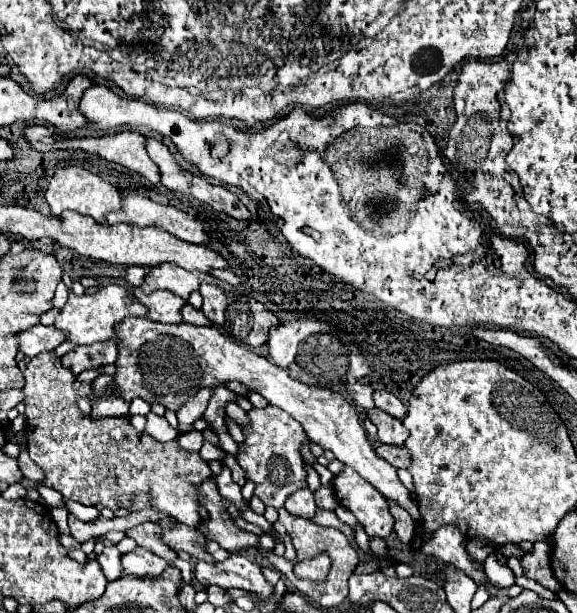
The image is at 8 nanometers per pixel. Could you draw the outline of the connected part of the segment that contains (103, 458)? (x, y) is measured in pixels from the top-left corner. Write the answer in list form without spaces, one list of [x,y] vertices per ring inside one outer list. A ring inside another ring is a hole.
[[[42,352],[34,356],[24,370],[24,394],[26,394],[26,438],[28,438],[28,454],[30,458],[46,472],[44,484],[48,488],[58,490],[64,498],[80,502],[84,506],[94,506],[96,510],[110,508],[112,512],[120,506],[126,510],[140,508],[158,508],[172,514],[178,522],[186,526],[200,524],[198,510],[198,488],[200,484],[212,476],[208,462],[198,452],[188,452],[178,446],[178,442],[158,442],[146,432],[136,432],[128,422],[130,418],[98,418],[92,420],[84,416],[78,408],[78,392],[74,390],[76,376],[60,364],[60,356],[56,352]]]

